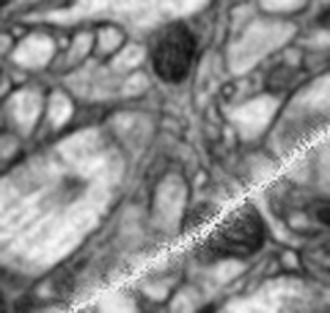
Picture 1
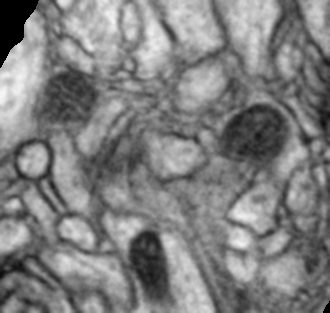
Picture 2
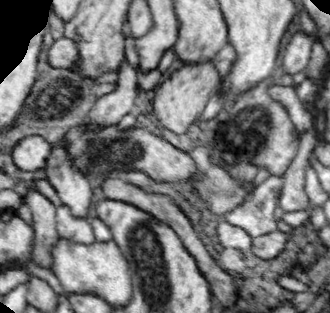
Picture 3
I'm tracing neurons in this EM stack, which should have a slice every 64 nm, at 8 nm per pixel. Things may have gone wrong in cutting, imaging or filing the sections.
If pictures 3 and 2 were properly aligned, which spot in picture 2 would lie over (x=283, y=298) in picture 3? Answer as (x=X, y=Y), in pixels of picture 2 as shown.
(x=282, y=305)

